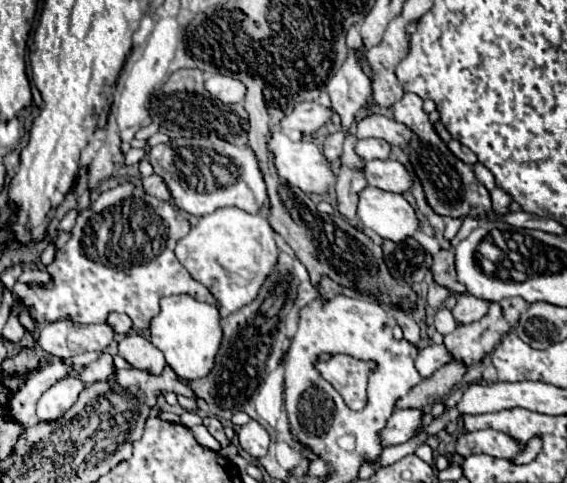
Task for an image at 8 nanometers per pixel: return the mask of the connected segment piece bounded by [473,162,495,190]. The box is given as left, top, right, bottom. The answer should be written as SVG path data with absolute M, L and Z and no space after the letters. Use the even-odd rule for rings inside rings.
M473 164L473 170L475 170L475 176L477 176L477 180L487 188L487 190L493 190L495 188L495 178L493 178L493 174L483 166L483 164Z

